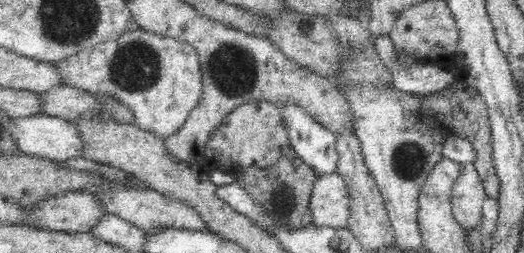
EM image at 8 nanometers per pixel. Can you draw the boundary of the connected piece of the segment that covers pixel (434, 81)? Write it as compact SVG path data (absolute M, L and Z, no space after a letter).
M389 35L377 37L375 46L383 65L386 65L393 76L394 87L400 91L428 96L454 83L452 66L443 61L437 63L421 61L412 64L399 62L396 47Z

